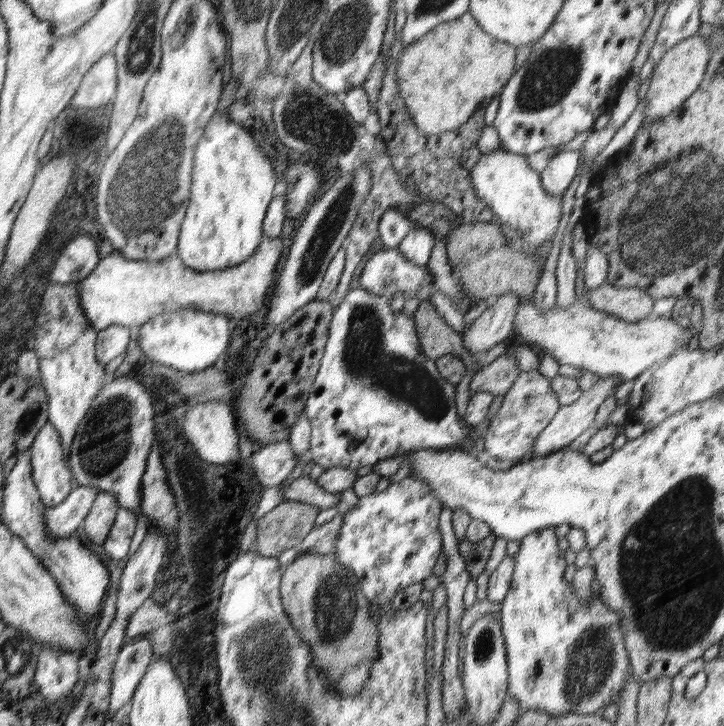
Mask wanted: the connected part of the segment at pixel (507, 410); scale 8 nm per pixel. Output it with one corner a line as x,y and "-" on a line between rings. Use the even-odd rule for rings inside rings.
538,369
520,371
515,383
503,396
498,412
491,418
484,433
484,454
497,460
510,459
520,462
528,457
538,435
545,430
552,417
560,410
557,394
553,391
550,379
540,374

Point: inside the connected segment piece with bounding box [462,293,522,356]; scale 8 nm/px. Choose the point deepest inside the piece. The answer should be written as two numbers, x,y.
496,324

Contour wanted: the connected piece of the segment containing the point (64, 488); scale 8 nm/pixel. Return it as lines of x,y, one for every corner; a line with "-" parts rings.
48,422
34,437
30,449
30,464
32,465
32,481
36,483
36,491
40,494
42,504
46,508
58,506
76,486
68,463
63,459
64,449
57,430

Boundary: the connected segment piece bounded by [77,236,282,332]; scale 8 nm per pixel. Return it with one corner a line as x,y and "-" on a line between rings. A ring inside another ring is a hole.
263,236
252,256
235,266
200,273
188,268
175,253
164,260
132,260
120,252
101,258
96,268
79,281
79,303
95,332
112,325
137,329
152,316
167,310
192,308
223,314
229,318
229,331
234,332
242,318
256,314
264,306
276,280
276,268
282,258
281,237

